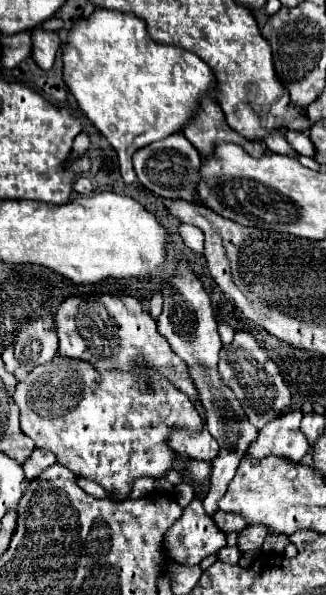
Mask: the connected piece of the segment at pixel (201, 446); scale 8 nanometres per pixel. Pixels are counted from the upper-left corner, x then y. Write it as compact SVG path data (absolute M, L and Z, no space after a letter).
M206 422L202 426L202 430L198 430L196 434L192 434L190 430L184 430L184 428L174 430L168 438L168 446L178 450L176 454L180 454L180 456L186 454L188 458L200 458L200 460L212 460L218 454L218 442L208 432Z

